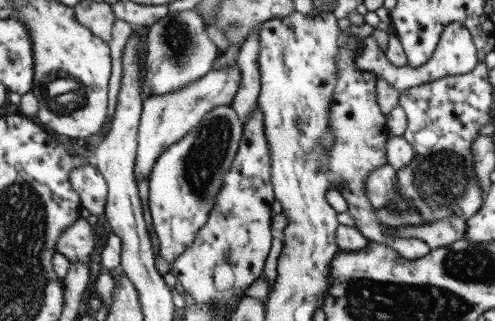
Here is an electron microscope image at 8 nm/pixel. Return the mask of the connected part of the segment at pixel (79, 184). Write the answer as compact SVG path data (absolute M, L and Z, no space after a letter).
M85 163L73 168L68 173L68 180L80 199L80 205L90 215L101 215L106 202L107 186L96 166Z

